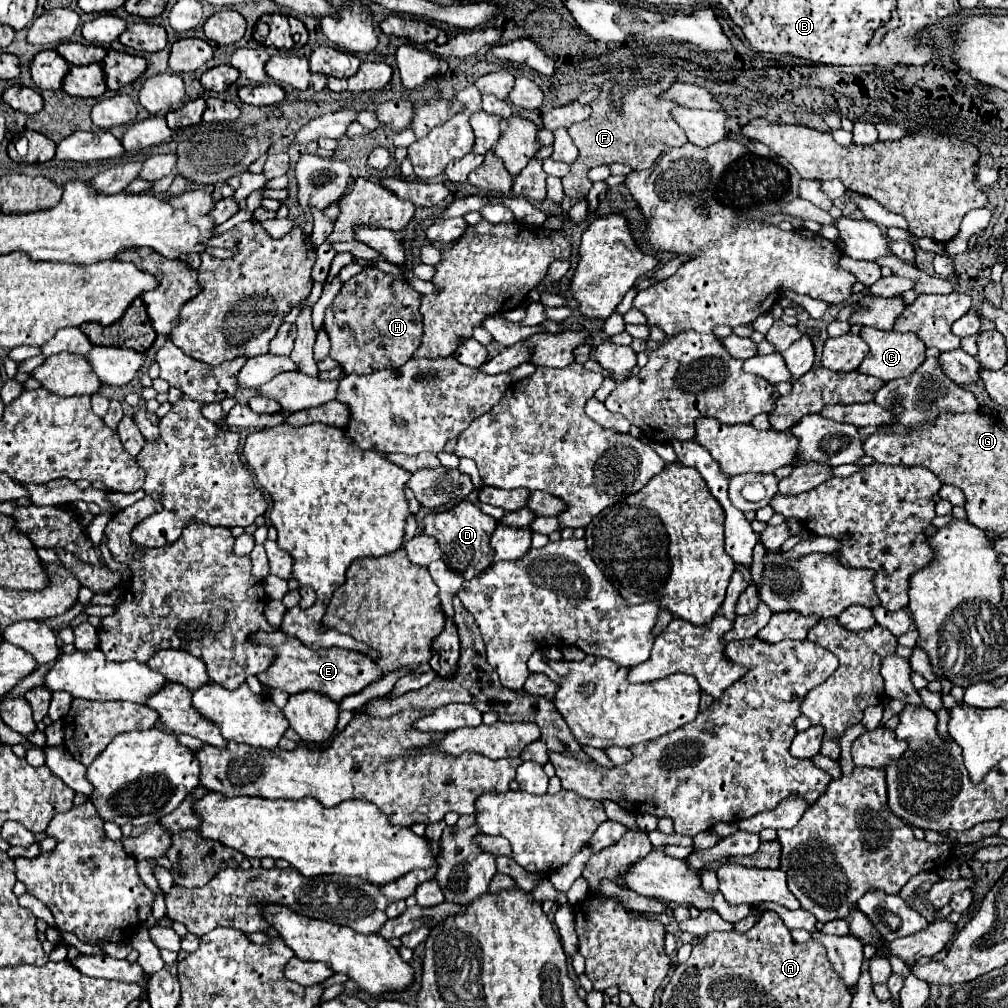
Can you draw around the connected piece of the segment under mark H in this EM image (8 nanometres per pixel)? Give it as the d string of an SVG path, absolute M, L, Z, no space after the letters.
M365 268L343 284L325 312L325 330L331 340L329 356L345 374L371 374L401 368L421 344L423 324L419 314L419 292L405 280L377 268Z

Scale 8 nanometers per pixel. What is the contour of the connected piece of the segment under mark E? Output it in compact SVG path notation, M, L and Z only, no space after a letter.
M281 630L271 632L271 634L257 632L255 636L251 636L251 640L257 644L269 644L277 652L275 662L261 674L259 682L269 686L269 688L279 688L287 694L315 690L315 692L329 696L335 702L341 702L345 696L357 694L365 686L369 686L371 682L383 678L383 672L379 672L379 666L367 654L361 654L361 652L343 650L343 648L311 650L301 640L295 640Z

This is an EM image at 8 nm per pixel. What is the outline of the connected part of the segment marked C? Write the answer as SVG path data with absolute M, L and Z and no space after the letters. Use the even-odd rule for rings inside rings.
M865 326L859 334L867 344L869 344L869 354L865 356L865 360L859 366L859 372L865 372L867 376L875 376L883 382L895 380L895 378L905 378L911 372L915 372L923 362L925 362L925 344L911 334L899 334L899 332L883 332L877 328L869 328Z

